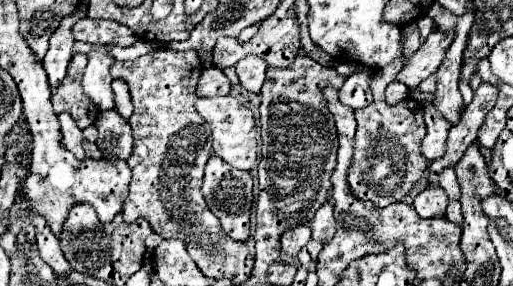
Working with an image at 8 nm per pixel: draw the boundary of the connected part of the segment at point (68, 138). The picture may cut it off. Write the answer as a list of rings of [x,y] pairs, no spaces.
[[[59,114],[59,124],[61,124],[61,144],[75,154],[75,158],[83,160],[87,158],[85,150],[83,150],[83,134],[81,130],[75,126],[75,120],[69,114]]]

